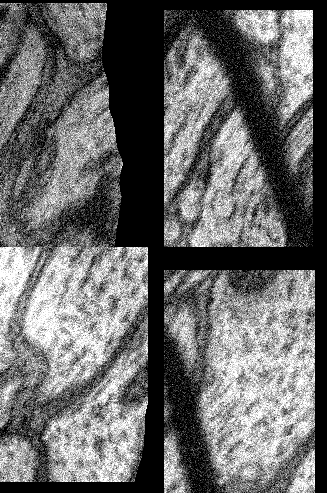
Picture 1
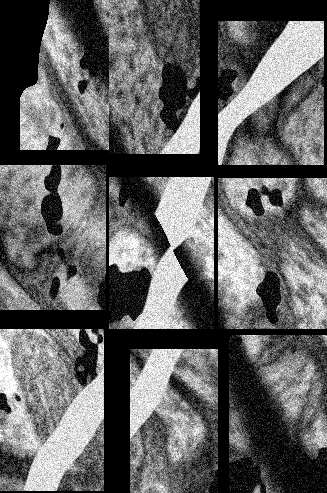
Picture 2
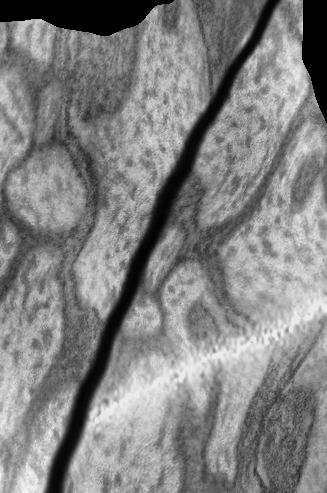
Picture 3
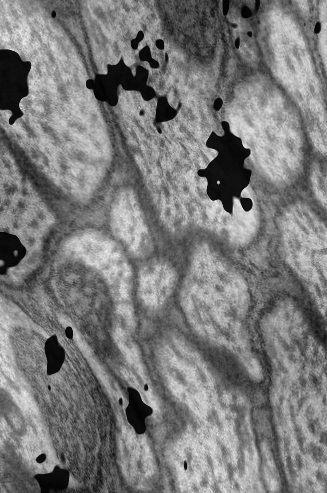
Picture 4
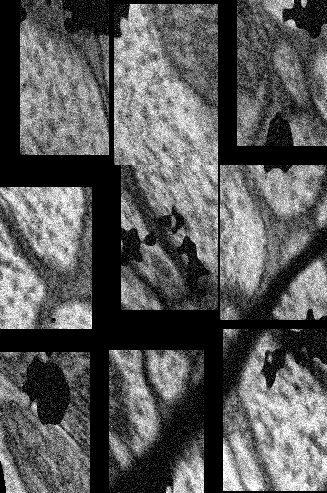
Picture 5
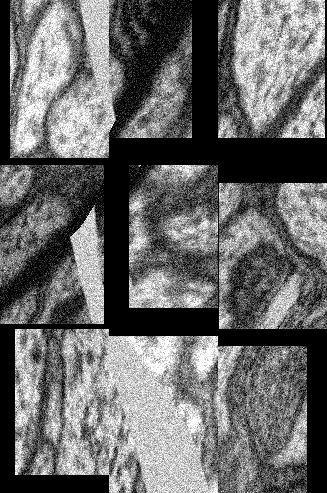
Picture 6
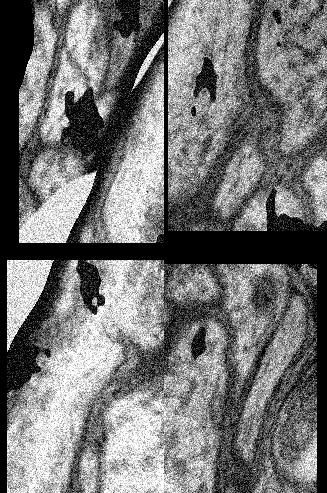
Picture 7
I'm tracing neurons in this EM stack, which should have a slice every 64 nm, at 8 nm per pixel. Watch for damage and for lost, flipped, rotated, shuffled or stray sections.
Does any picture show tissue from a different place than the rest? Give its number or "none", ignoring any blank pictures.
none

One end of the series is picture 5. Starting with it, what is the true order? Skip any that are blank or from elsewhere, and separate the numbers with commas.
5, 4, 6, 2, 3, 7, 1

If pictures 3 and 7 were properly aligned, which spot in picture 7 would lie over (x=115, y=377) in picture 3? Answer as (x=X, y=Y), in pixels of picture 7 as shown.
(x=169, y=346)

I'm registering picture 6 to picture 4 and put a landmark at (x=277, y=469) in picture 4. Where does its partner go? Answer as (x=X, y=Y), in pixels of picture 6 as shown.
(x=49, y=414)

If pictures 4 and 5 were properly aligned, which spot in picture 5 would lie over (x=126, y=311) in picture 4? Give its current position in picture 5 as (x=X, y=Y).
(x=139, y=385)

